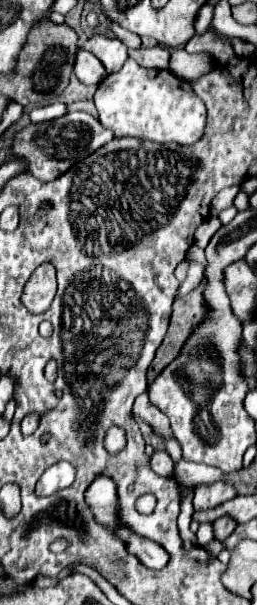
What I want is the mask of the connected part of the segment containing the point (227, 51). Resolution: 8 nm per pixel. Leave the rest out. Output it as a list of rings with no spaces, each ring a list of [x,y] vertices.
[[[208,27],[208,31],[202,35],[194,35],[190,43],[186,43],[186,51],[188,53],[210,53],[220,63],[228,63],[236,55],[230,43],[230,37],[216,33],[212,27]]]

